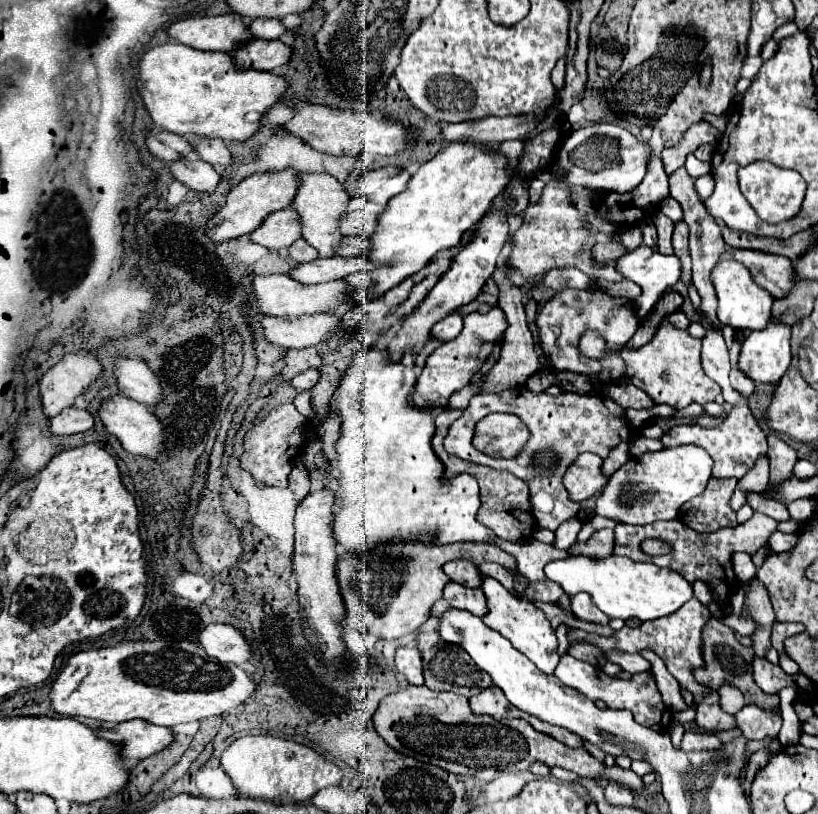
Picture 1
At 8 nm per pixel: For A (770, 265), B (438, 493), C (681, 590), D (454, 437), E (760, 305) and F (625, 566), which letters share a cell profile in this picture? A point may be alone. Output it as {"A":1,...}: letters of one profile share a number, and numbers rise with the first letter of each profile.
{"A":1,"B":2,"C":3,"D":4,"E":5,"F":3}

